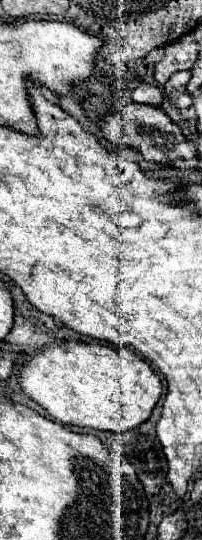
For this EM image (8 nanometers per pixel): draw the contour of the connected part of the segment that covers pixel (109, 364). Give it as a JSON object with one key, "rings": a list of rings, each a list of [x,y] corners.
{"rings":[[[71,341],[53,343],[41,349],[37,355],[33,355],[21,369],[21,387],[33,401],[45,407],[53,419],[67,425],[113,433],[125,433],[145,423],[151,417],[163,393],[157,373],[135,351],[113,349],[97,343],[71,343]]]}

